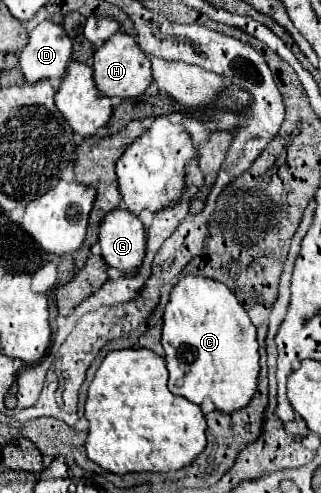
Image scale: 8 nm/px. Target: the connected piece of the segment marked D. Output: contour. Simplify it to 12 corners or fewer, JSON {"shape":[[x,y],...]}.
{"shape":[[44,20],[20,52],[30,84],[58,80],[72,40],[60,24]]}

